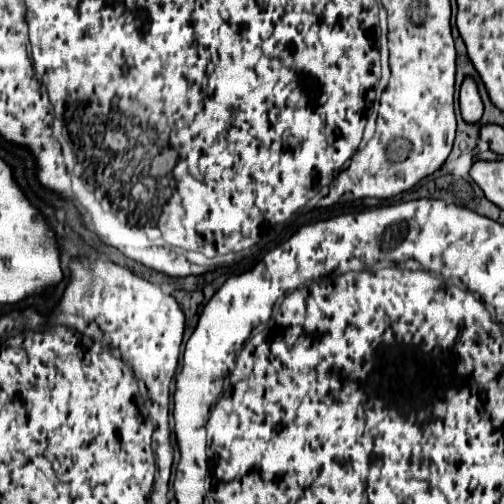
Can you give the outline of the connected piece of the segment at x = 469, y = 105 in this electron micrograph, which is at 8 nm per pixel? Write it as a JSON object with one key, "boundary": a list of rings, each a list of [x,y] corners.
{"boundary":[[[465,76],[459,92],[459,106],[465,122],[477,122],[483,114],[483,102],[473,76]]]}

